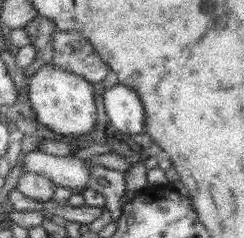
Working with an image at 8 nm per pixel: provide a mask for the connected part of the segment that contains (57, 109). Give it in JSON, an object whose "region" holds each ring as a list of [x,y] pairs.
{"region":[[[52,62],[42,65],[29,80],[29,101],[40,126],[53,131],[56,136],[81,137],[94,131],[98,108],[92,82],[76,73],[64,71]]]}

